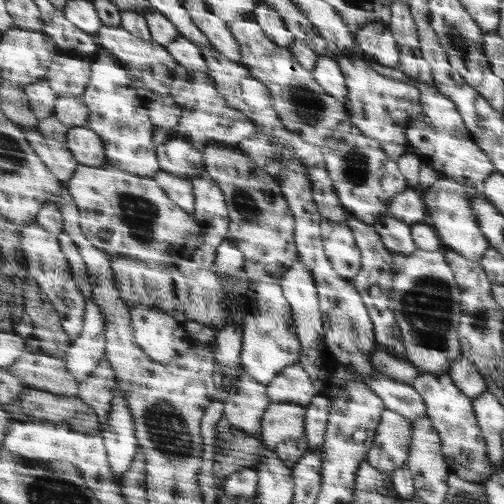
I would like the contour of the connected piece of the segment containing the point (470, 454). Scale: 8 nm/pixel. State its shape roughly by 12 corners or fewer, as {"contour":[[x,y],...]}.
{"contour":[[448,373],[411,385],[442,438],[451,475],[484,482],[495,466],[474,400]]}

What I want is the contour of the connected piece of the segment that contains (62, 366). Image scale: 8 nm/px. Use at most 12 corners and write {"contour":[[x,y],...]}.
{"contour":[[28,352],[8,370],[28,387],[78,397],[68,363]]}

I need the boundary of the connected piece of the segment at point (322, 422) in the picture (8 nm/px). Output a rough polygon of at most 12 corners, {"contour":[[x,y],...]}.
{"contour":[[318,393],[306,406],[310,450],[320,453],[331,414]]}

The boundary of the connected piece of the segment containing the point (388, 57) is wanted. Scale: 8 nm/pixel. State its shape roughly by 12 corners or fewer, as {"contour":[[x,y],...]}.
{"contour":[[387,23],[356,32],[356,49],[376,62],[399,64],[402,55]]}

